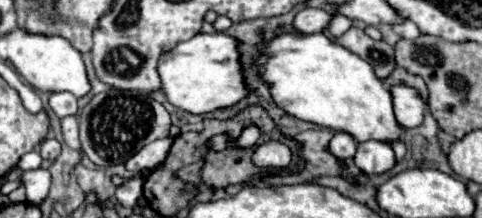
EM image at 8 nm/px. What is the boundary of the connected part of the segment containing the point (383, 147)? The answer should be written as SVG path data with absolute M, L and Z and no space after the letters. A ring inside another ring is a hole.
M364 141L356 145L356 155L354 155L354 165L360 167L364 173L386 173L392 169L396 163L394 151L388 143L384 141Z

